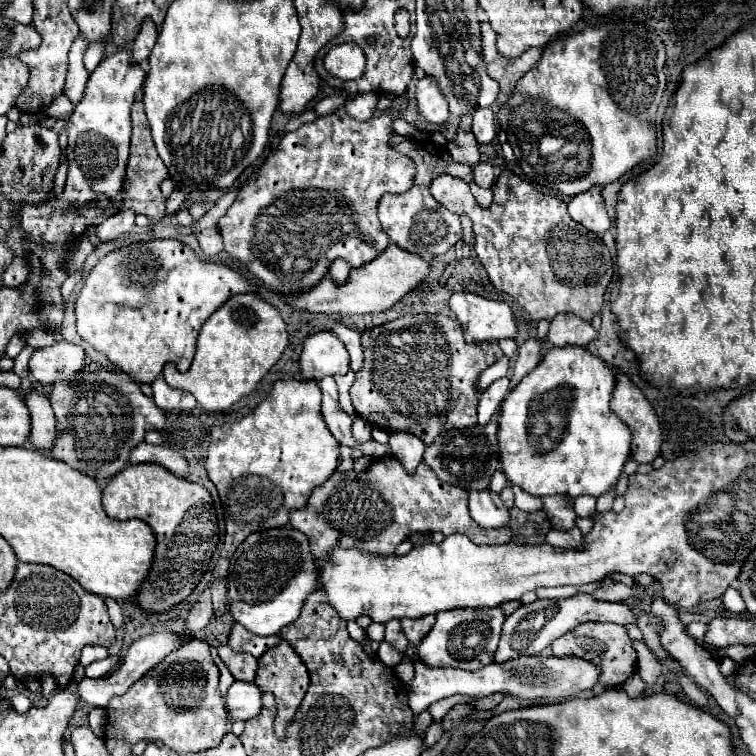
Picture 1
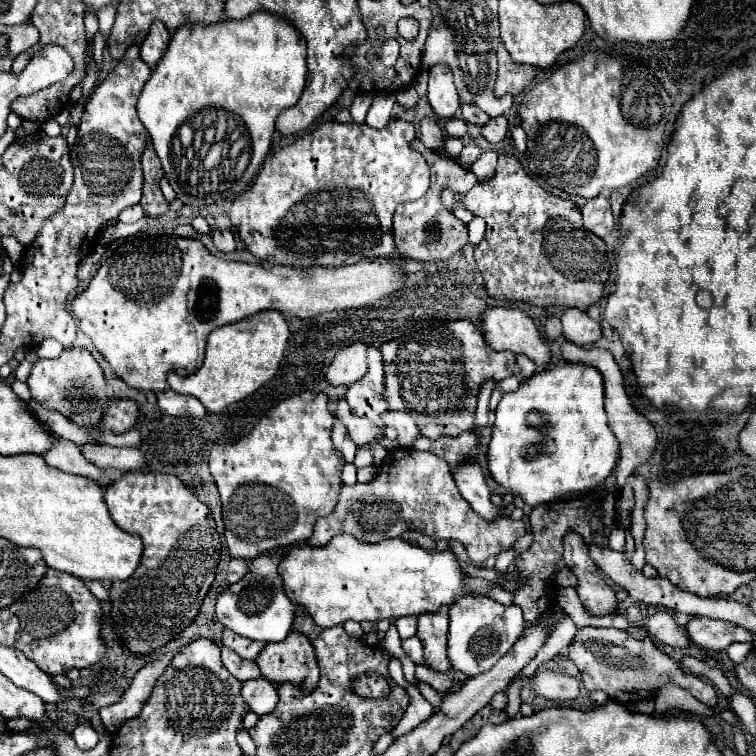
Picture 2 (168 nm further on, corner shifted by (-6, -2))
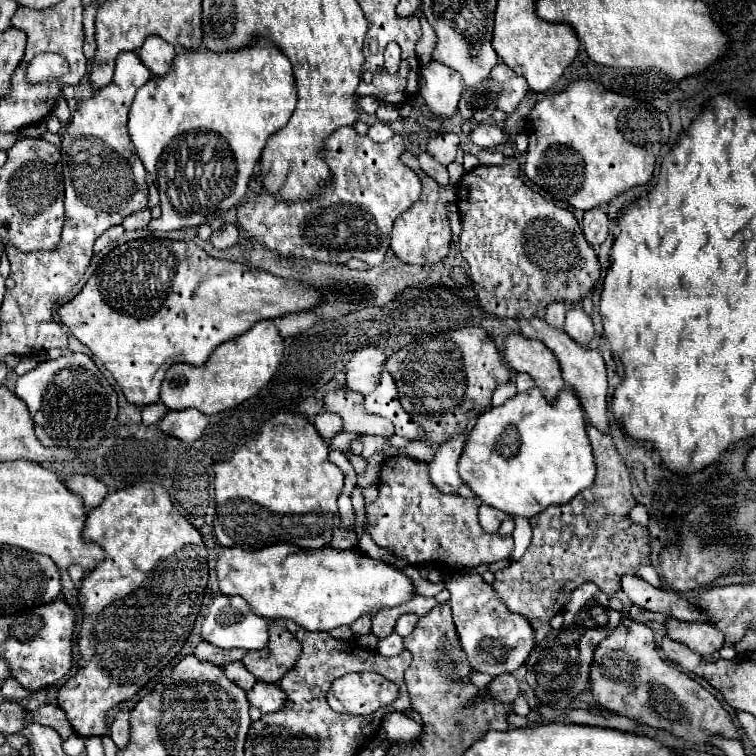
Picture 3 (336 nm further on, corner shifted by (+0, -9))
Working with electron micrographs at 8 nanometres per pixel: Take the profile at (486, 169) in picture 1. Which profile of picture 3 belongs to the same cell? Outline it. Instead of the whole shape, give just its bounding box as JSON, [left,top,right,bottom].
[477,151,503,165]

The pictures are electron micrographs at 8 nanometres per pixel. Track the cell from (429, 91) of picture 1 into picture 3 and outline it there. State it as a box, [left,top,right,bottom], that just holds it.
[419,61,463,117]

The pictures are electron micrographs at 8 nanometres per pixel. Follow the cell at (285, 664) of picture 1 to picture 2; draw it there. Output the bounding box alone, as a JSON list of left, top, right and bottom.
[255,630,319,692]

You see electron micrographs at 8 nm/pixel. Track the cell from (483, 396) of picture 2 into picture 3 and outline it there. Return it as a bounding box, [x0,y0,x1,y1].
[429,435,467,493]

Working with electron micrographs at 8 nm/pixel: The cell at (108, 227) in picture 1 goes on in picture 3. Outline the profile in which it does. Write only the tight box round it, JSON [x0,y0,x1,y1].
[123,209,151,231]

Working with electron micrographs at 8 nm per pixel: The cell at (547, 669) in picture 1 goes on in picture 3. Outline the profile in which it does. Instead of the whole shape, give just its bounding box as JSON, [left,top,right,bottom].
[377,633,405,657]

